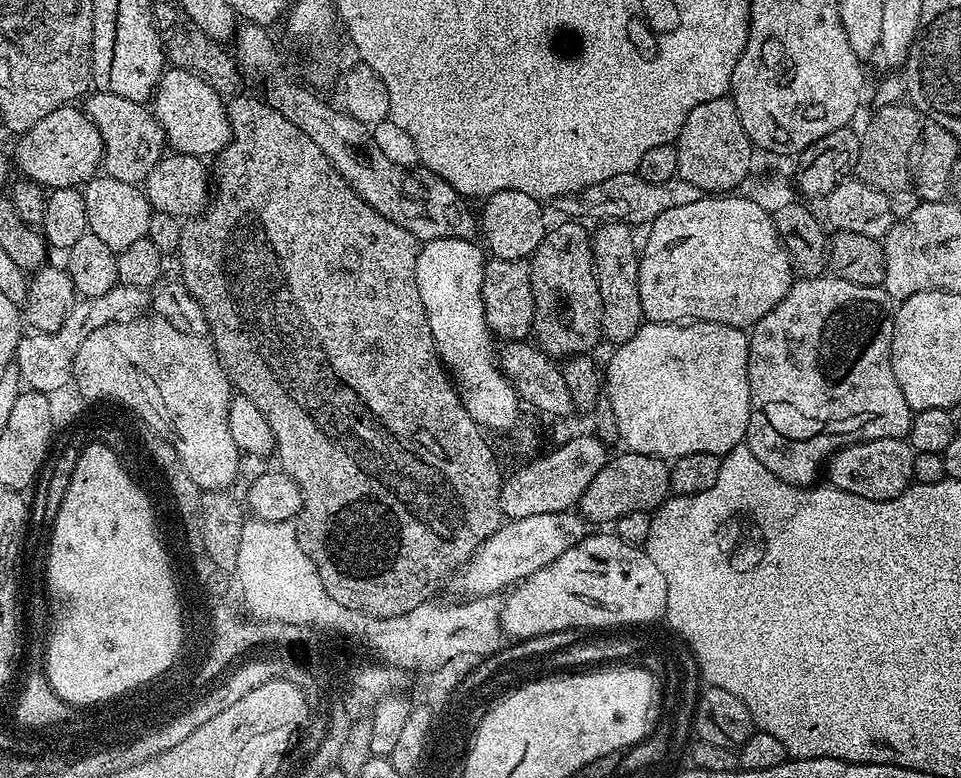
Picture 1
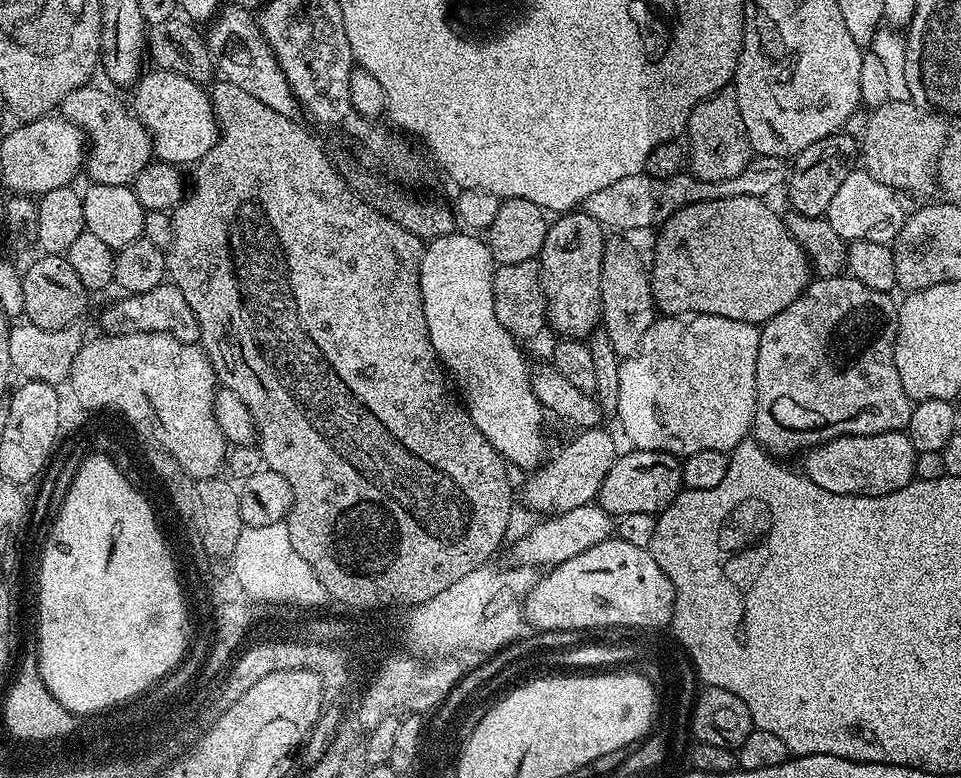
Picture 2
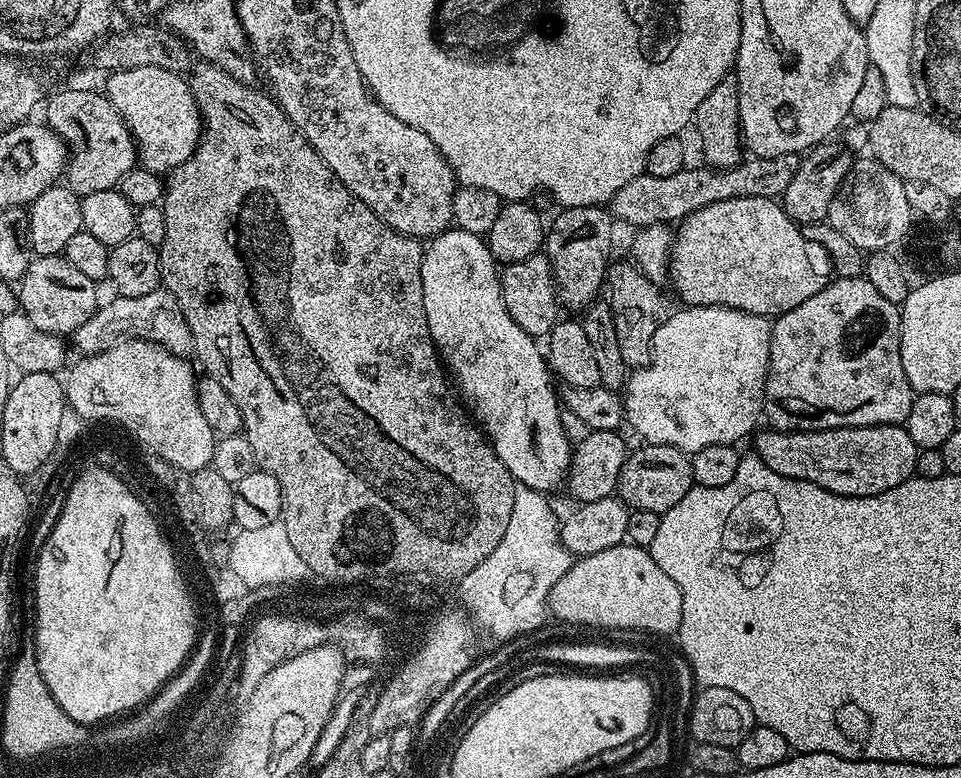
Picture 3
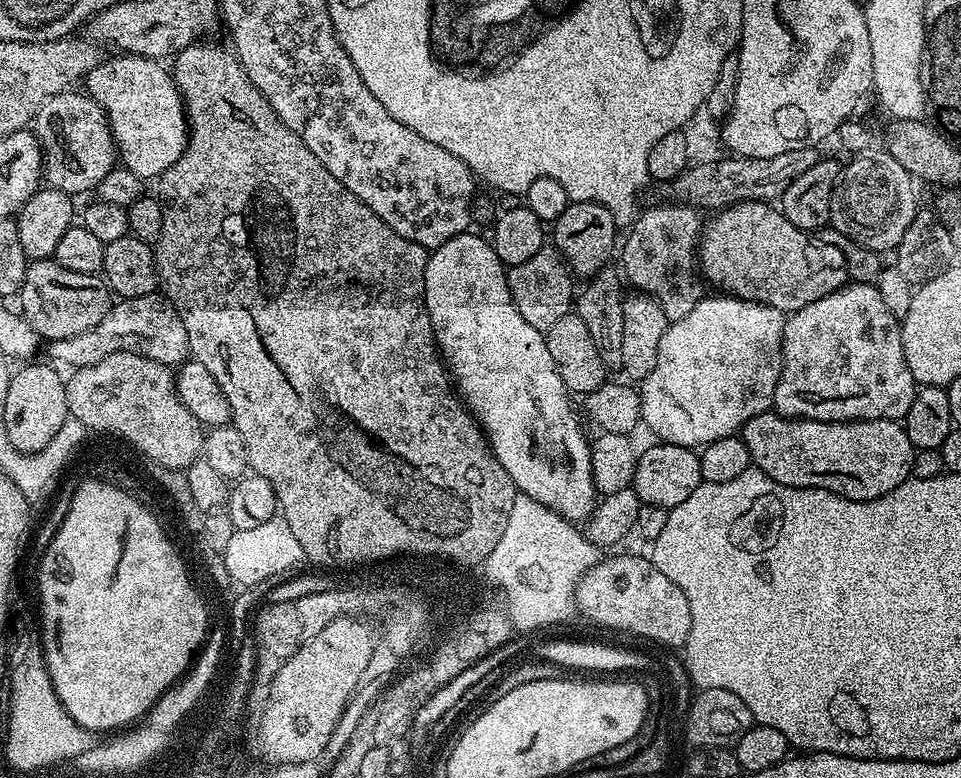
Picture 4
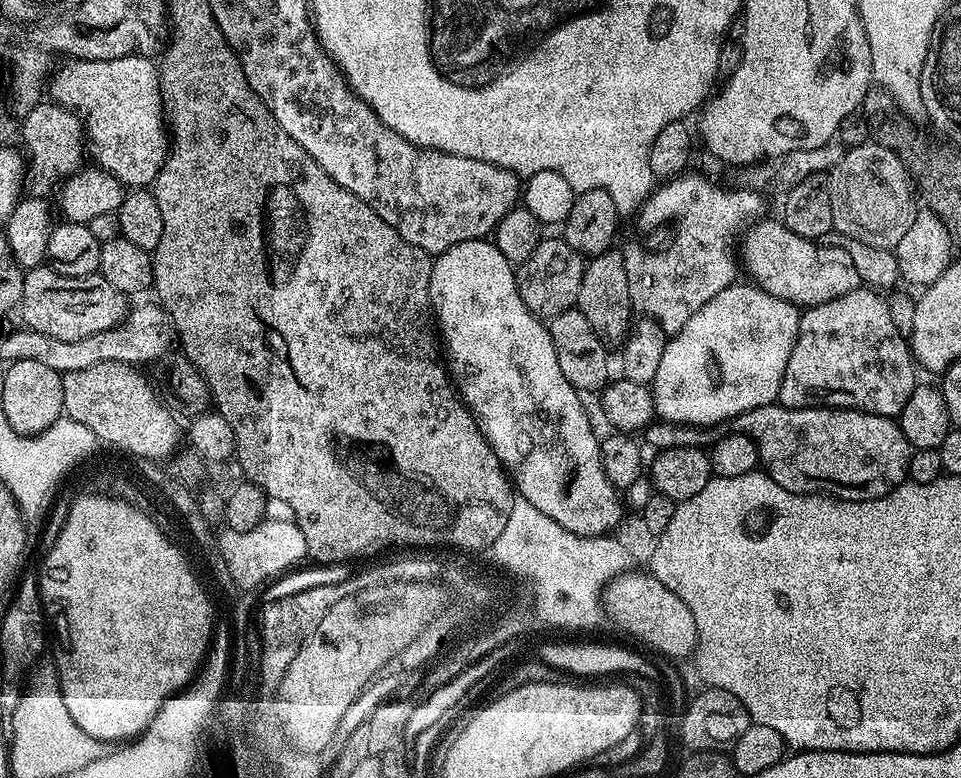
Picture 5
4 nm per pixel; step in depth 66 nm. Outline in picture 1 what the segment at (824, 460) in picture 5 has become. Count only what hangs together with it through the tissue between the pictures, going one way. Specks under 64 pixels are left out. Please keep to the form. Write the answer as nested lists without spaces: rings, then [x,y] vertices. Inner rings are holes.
[[[899,436],[890,438],[874,438],[873,440],[863,440],[857,444],[848,444],[845,448],[840,448],[826,461],[826,476],[830,479],[831,487],[838,490],[846,490],[850,494],[858,494],[858,498],[867,500],[893,500],[902,495],[905,490],[911,488],[914,481],[914,458],[916,453],[913,452],[911,444],[907,439]]]

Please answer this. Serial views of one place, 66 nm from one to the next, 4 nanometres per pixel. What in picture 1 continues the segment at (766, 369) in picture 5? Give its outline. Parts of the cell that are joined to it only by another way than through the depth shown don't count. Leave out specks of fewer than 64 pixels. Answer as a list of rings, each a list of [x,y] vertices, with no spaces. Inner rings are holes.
[[[705,320],[679,324],[641,324],[634,338],[613,351],[616,353],[609,358],[608,368],[606,364],[602,376],[623,447],[630,452],[675,462],[682,456],[694,454],[721,457],[734,450],[734,446],[745,443],[750,422],[748,338],[749,333],[743,328]]]

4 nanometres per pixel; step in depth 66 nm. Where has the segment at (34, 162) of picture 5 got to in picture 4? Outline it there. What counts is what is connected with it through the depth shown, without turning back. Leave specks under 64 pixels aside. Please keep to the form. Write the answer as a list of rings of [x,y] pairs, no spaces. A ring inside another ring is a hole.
[[[67,90],[48,98],[34,119],[36,140],[42,153],[43,183],[54,190],[67,192],[73,198],[79,197],[79,192],[95,190],[102,182],[102,178],[106,178],[106,174],[110,174],[110,170],[118,164],[116,143],[112,141],[112,127],[108,125],[108,116],[104,108],[83,91],[76,91]]]

